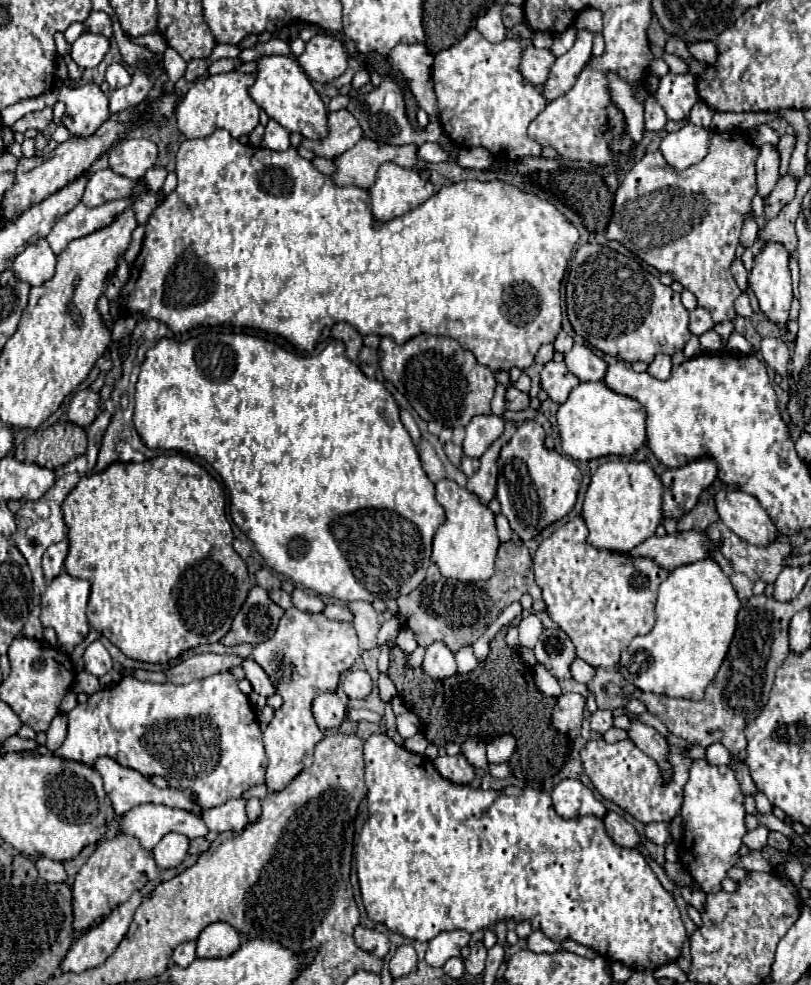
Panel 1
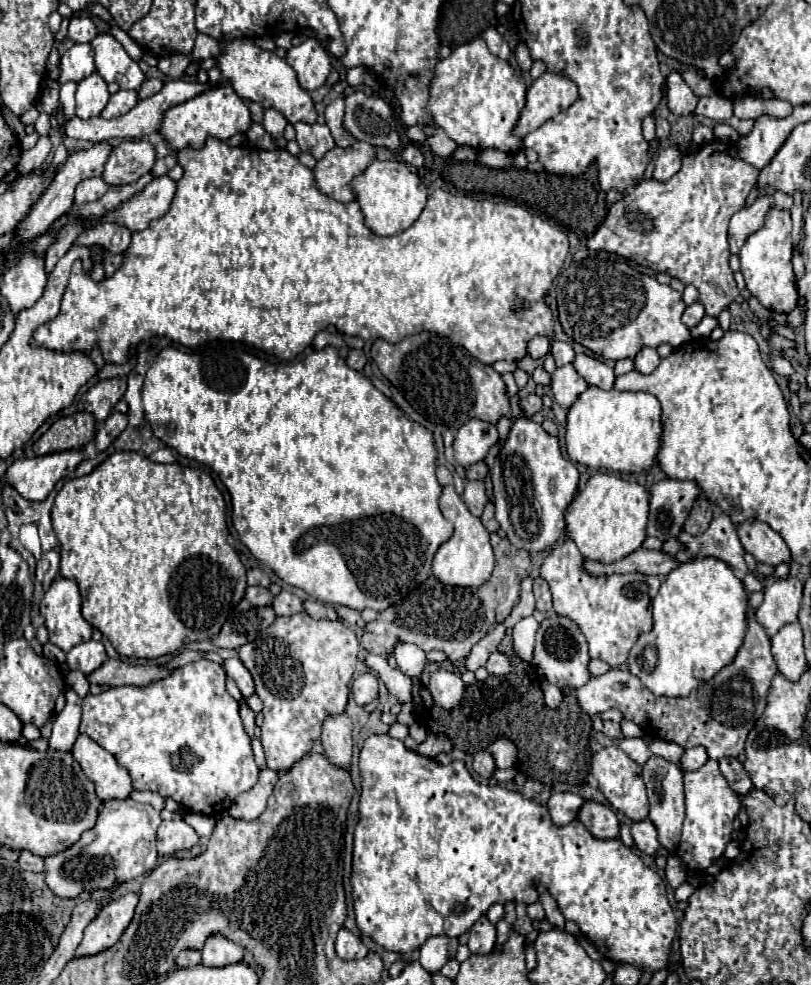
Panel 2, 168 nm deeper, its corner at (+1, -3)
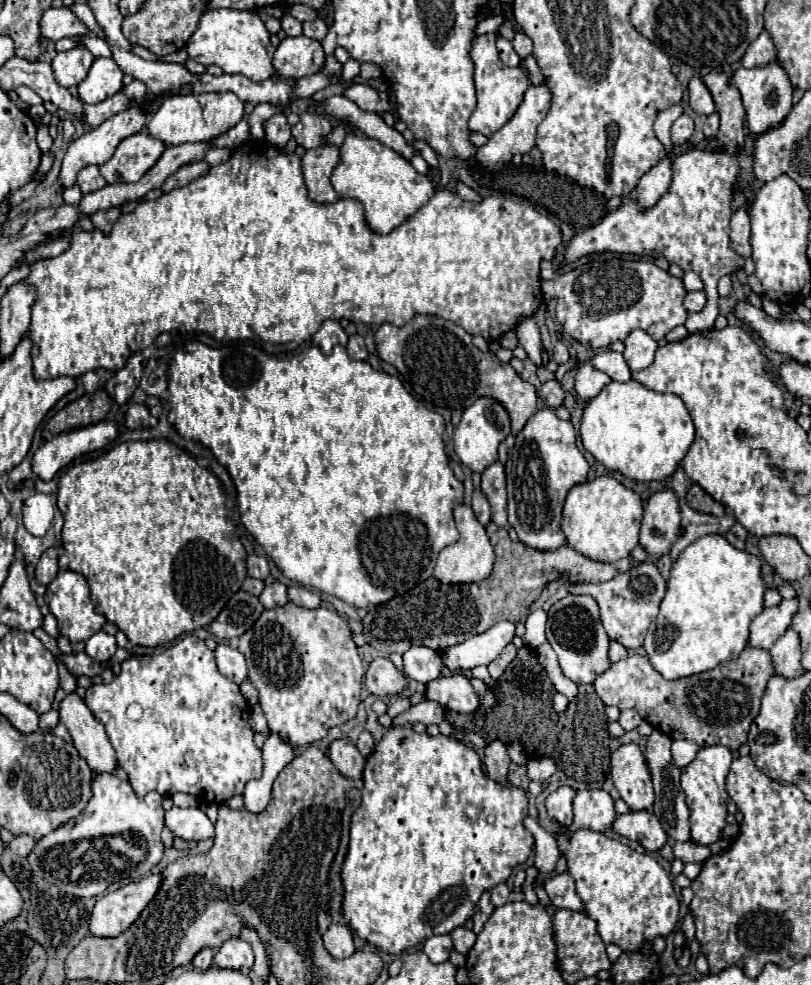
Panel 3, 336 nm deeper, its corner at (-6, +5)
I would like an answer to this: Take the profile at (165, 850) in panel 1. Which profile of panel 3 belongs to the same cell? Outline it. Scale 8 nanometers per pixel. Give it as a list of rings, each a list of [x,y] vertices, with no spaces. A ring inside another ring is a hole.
[[[172,808],[166,812],[166,826],[184,840],[208,840],[214,836],[214,824],[200,808]]]

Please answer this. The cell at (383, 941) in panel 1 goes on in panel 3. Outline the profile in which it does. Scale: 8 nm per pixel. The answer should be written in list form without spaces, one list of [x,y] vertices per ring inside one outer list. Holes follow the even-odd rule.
[[[332,924],[332,928],[324,934],[324,946],[332,958],[348,958],[356,952],[352,930],[348,930],[344,924]]]

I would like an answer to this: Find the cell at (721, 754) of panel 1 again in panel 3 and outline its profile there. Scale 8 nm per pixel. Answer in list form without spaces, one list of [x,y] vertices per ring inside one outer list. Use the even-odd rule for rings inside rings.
[[[674,740],[672,742],[672,760],[674,760],[676,766],[684,768],[684,766],[688,766],[696,758],[698,750],[700,750],[700,746],[696,742],[690,742],[690,740]]]

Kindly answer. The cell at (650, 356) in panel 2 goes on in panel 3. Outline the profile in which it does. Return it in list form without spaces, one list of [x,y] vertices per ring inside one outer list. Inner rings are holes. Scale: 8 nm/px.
[[[636,330],[632,332],[632,336],[628,336],[628,340],[624,340],[624,358],[630,366],[630,370],[644,370],[654,362],[654,354],[658,350],[658,344],[652,336],[648,336],[648,332],[644,330]]]

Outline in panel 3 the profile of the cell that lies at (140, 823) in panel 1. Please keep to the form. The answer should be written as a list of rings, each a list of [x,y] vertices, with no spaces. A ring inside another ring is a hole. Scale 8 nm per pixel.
[[[96,774],[92,792],[94,796],[88,802],[88,808],[68,824],[56,828],[56,832],[44,836],[44,840],[38,840],[32,856],[28,856],[36,876],[78,898],[98,896],[118,880],[142,878],[164,854],[160,840],[164,808],[158,792],[138,796],[126,780],[112,774]]]

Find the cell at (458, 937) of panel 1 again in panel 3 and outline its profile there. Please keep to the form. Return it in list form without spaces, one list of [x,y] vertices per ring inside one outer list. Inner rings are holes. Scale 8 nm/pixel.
[[[446,934],[446,936],[432,936],[432,938],[428,938],[428,940],[424,942],[424,952],[426,952],[426,956],[428,956],[432,962],[436,962],[436,964],[446,962],[452,950],[454,950],[454,944],[452,944],[450,934]]]

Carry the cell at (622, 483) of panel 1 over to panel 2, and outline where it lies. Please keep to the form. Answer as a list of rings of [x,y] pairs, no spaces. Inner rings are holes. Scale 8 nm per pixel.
[[[595,474],[589,478],[583,494],[579,492],[565,510],[567,536],[577,544],[587,560],[611,564],[635,552],[645,540],[649,514],[649,494],[641,484],[627,482],[615,474]]]

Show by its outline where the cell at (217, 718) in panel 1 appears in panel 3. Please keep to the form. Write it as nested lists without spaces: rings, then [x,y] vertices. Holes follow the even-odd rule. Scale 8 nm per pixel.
[[[184,636],[162,654],[130,658],[122,662],[122,672],[110,684],[92,684],[84,702],[98,722],[106,726],[108,738],[120,758],[120,768],[130,776],[136,794],[146,796],[156,790],[162,796],[186,792],[200,802],[222,804],[242,794],[248,780],[262,776],[262,750],[254,744],[248,724],[248,704],[238,684],[222,676],[216,668],[214,652],[198,636]]]

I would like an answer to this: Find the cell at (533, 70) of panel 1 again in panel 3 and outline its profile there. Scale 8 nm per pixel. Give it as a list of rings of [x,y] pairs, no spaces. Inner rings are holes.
[[[518,32],[518,34],[514,36],[512,44],[514,44],[514,50],[516,50],[516,54],[518,54],[522,60],[524,60],[524,58],[528,58],[528,56],[532,54],[532,40],[530,40],[526,34]]]

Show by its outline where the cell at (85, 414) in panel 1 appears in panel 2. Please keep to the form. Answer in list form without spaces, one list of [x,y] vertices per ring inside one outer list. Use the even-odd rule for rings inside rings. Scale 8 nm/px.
[[[127,376],[101,380],[91,390],[87,390],[87,394],[83,394],[85,410],[89,410],[95,416],[95,420],[105,420],[111,414],[113,406],[123,398],[125,390],[127,390]]]

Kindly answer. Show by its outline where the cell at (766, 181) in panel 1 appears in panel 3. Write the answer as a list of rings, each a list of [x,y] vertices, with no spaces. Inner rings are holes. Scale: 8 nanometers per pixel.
[[[776,60],[768,64],[766,68],[738,68],[732,72],[732,84],[740,90],[742,102],[746,108],[746,120],[748,120],[748,134],[752,140],[762,136],[764,132],[776,128],[782,124],[792,110],[792,84],[788,80],[788,74]]]

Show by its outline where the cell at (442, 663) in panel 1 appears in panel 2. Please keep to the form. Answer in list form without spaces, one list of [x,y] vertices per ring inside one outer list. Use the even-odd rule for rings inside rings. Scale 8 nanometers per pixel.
[[[439,668],[437,672],[433,672],[427,688],[429,688],[435,704],[443,710],[457,708],[457,704],[461,704],[463,692],[465,692],[461,678],[447,668]]]

